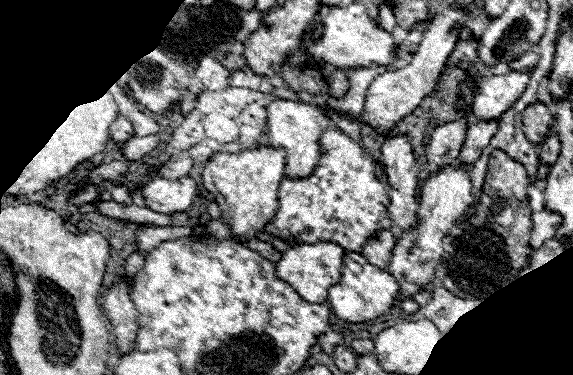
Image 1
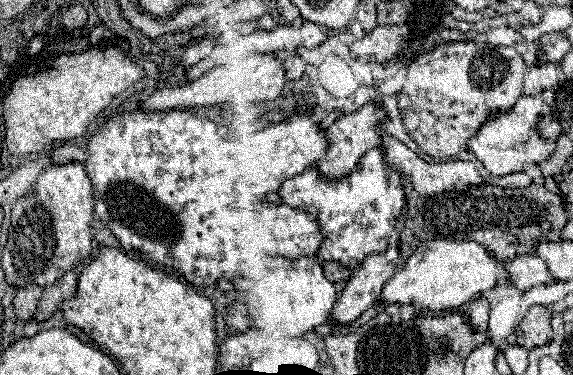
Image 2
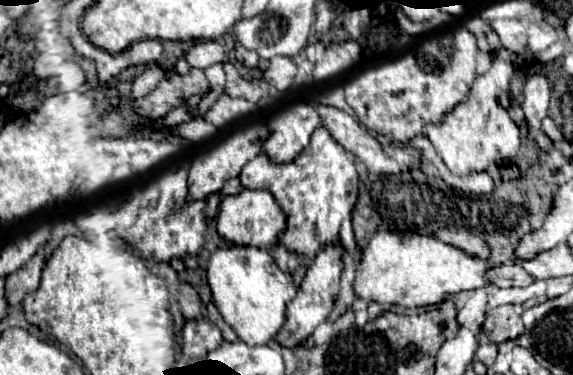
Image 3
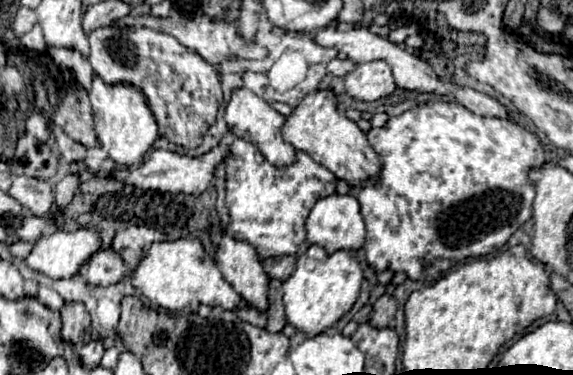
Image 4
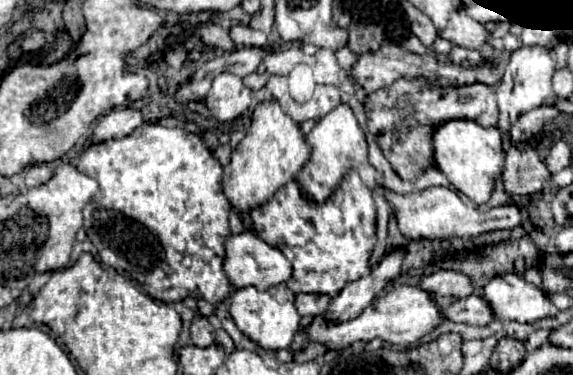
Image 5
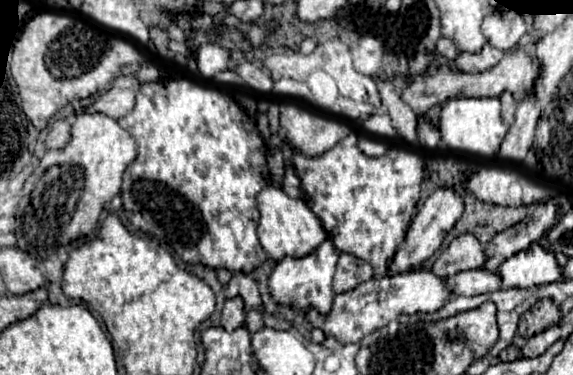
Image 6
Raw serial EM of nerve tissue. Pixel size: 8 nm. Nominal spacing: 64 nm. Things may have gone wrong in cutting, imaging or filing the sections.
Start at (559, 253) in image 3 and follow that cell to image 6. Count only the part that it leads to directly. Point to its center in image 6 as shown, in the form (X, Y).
(532, 267)

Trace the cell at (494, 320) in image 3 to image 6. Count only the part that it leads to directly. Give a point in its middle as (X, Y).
(543, 315)

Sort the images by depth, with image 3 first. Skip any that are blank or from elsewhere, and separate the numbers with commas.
3, 2, 4, 5, 1, 6

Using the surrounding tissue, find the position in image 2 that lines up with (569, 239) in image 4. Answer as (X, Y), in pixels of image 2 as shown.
(57, 234)

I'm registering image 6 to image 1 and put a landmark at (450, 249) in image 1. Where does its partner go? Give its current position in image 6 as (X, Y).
(393, 330)

